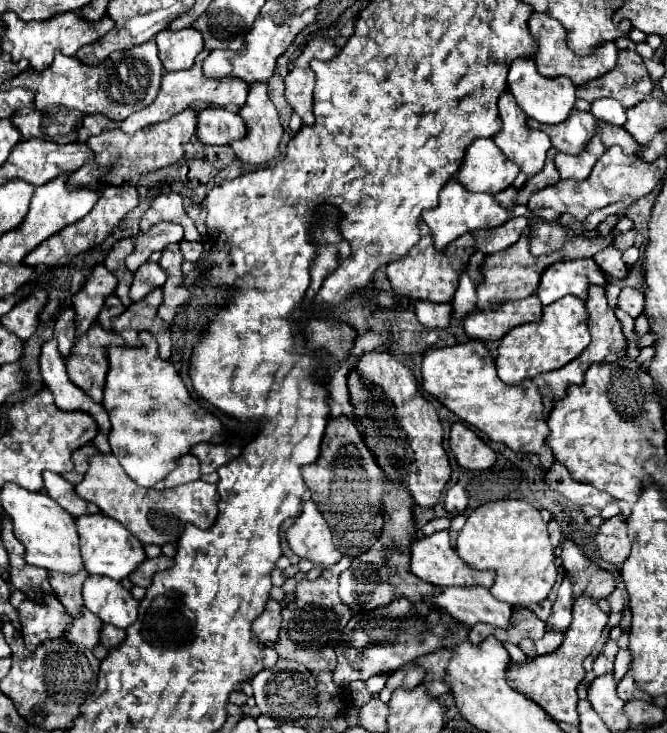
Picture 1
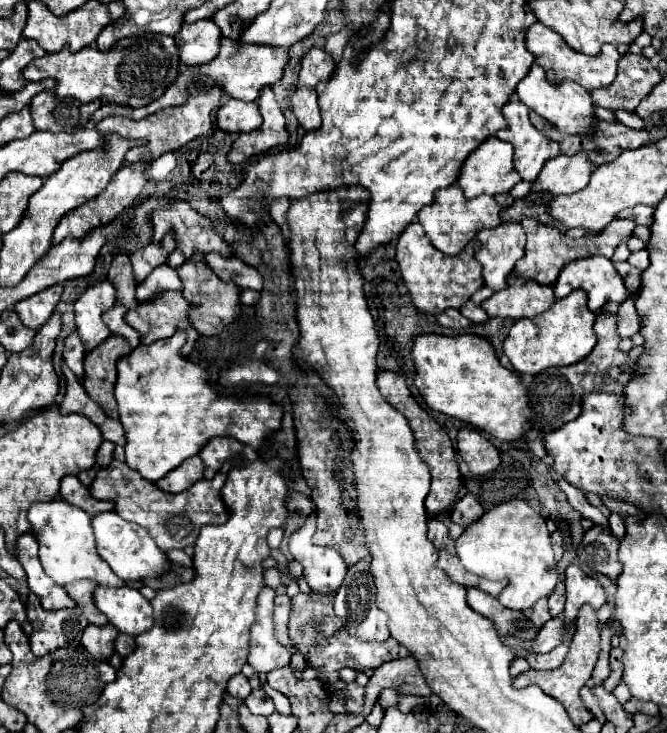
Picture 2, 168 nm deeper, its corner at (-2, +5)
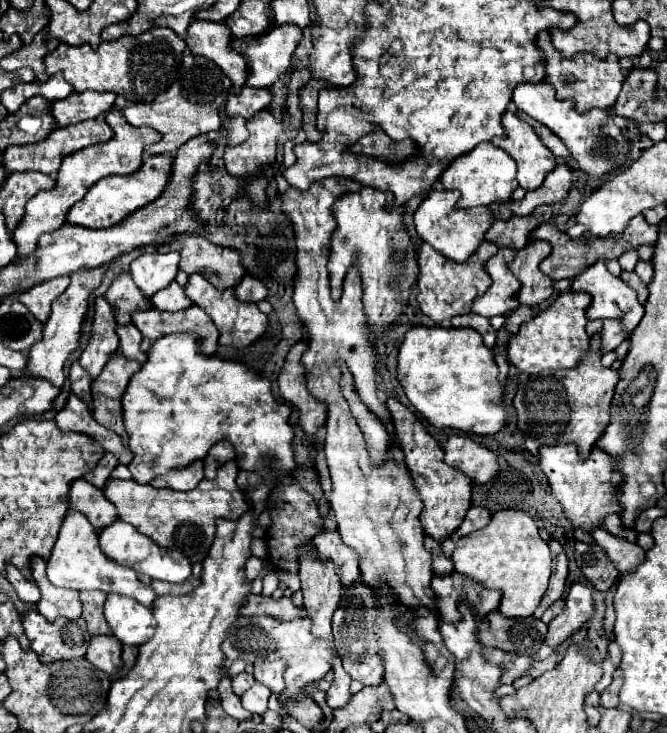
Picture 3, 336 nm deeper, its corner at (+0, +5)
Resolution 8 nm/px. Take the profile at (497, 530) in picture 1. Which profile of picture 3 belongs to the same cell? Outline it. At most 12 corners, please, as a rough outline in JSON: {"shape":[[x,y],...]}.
{"shape":[[525,511],[461,537],[455,571],[531,617],[553,569]]}

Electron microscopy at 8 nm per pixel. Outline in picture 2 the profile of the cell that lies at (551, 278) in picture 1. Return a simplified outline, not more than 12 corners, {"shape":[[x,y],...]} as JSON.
{"shape":[[599,255],[575,259],[553,285],[563,299],[573,289],[587,293],[597,313],[607,301],[629,295],[613,261]]}

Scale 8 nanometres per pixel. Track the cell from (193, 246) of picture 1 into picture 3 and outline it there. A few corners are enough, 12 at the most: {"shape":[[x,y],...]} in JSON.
{"shape":[[247,273],[237,283],[235,297],[259,303],[267,297],[265,283]]}

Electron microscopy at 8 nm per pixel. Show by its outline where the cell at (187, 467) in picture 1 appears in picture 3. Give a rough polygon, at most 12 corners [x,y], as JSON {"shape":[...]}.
{"shape":[[203,461],[153,479],[153,487],[191,491],[205,479]]}

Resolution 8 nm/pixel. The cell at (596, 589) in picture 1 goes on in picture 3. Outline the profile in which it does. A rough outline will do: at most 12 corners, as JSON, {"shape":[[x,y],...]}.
{"shape":[[571,585],[563,611],[547,625],[561,645],[593,615],[589,587]]}

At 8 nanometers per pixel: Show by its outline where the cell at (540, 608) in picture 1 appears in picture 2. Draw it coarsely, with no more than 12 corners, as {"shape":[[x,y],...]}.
{"shape":[[549,595],[551,617],[559,615],[565,605],[565,595]]}

